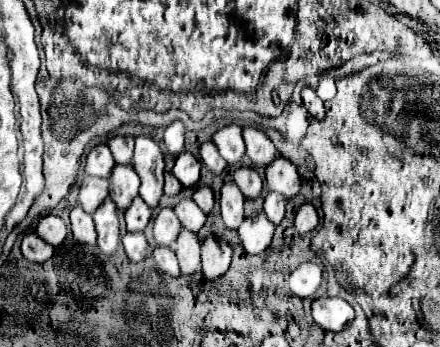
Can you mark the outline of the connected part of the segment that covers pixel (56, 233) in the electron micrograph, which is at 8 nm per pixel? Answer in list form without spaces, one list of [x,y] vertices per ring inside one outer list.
[[[53,214],[41,218],[39,224],[37,224],[37,228],[35,228],[35,232],[45,242],[49,242],[55,248],[59,248],[65,242],[65,238],[67,238],[67,226],[65,226],[65,222],[59,216],[53,216]]]

